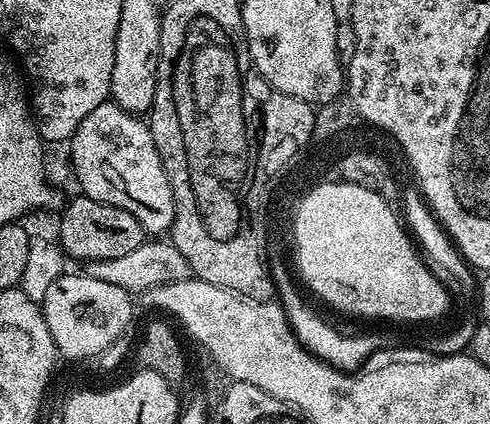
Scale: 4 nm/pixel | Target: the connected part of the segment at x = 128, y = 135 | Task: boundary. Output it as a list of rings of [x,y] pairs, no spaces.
[[[109,98],[101,102],[101,106],[96,106],[89,113],[89,118],[81,122],[81,126],[77,126],[77,130],[70,138],[69,147],[71,168],[75,171],[75,180],[79,183],[78,191],[82,195],[97,202],[105,202],[109,206],[117,206],[121,210],[129,210],[129,214],[133,214],[133,218],[141,222],[144,233],[170,233],[171,224],[175,221],[175,199],[167,171],[157,154],[157,146],[153,142],[153,134],[146,119],[125,111]]]

